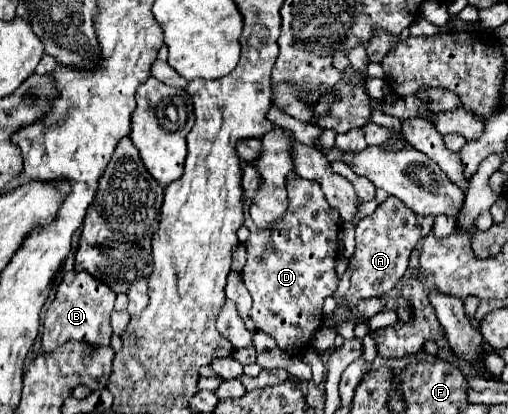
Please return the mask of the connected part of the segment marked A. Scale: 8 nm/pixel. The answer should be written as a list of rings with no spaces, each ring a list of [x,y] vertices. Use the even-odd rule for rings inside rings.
[[[388,197],[384,203],[376,207],[372,215],[360,219],[356,227],[356,251],[350,257],[350,269],[352,269],[350,289],[340,303],[358,305],[358,301],[362,299],[378,297],[392,291],[404,277],[404,271],[408,267],[408,257],[414,245],[418,243],[420,237],[426,237],[426,233],[430,233],[432,223],[434,217],[418,217],[396,197]]]

